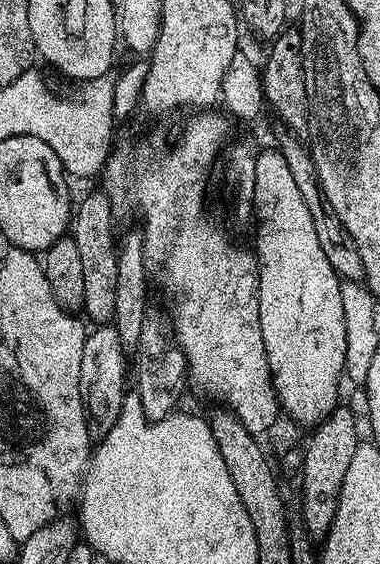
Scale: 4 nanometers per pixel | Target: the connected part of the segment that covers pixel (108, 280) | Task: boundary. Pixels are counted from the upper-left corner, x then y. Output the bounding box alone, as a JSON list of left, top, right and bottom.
[70,189,119,325]

